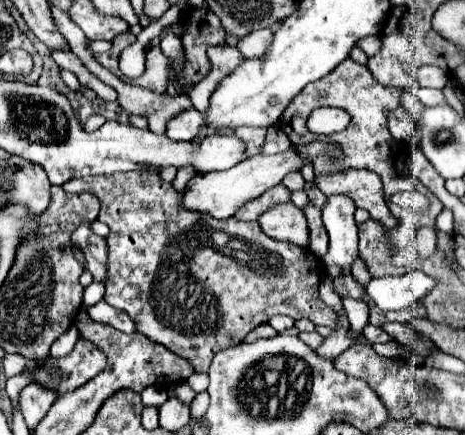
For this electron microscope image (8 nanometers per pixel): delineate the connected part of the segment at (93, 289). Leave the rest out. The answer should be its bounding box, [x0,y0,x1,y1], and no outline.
[83,281,105,307]

